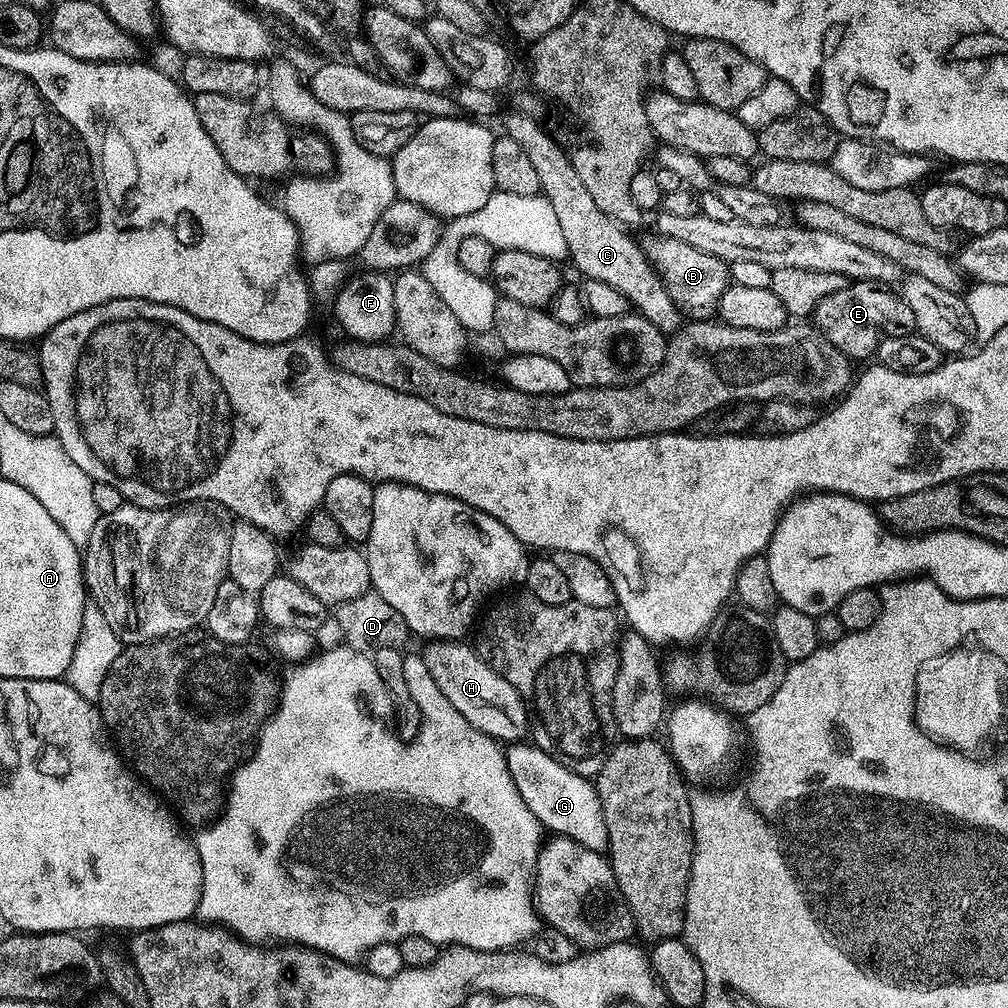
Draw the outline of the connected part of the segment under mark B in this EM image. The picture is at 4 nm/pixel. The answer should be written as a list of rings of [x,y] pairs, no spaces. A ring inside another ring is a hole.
[[[651,234],[642,240],[644,256],[652,264],[652,269],[660,276],[670,298],[689,321],[710,320],[717,315],[720,299],[730,283],[728,265],[714,258],[714,254],[705,254],[678,242],[678,238]]]

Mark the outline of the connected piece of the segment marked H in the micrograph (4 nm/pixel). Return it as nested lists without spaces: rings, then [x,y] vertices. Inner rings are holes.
[[[432,640],[422,649],[424,665],[434,678],[434,686],[446,694],[450,706],[482,734],[497,742],[520,742],[530,732],[530,713],[518,690],[481,658],[479,651],[460,640]]]

